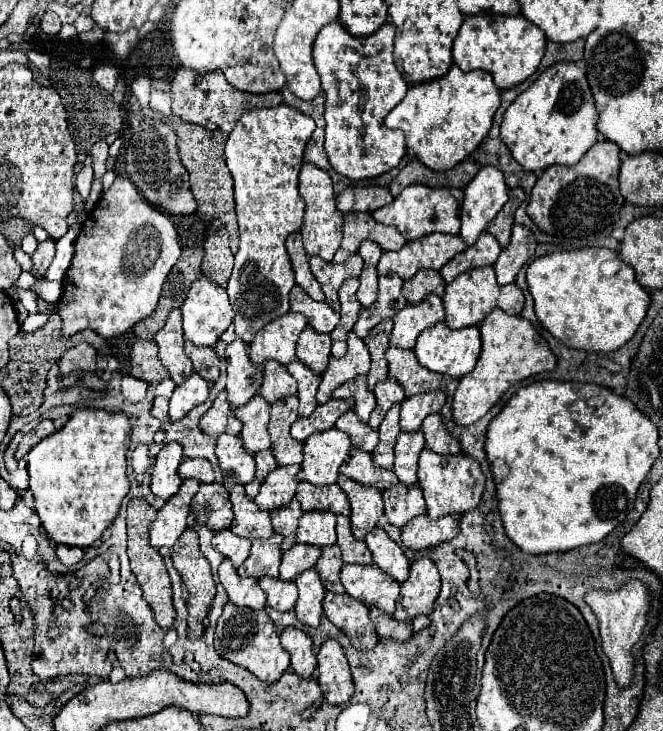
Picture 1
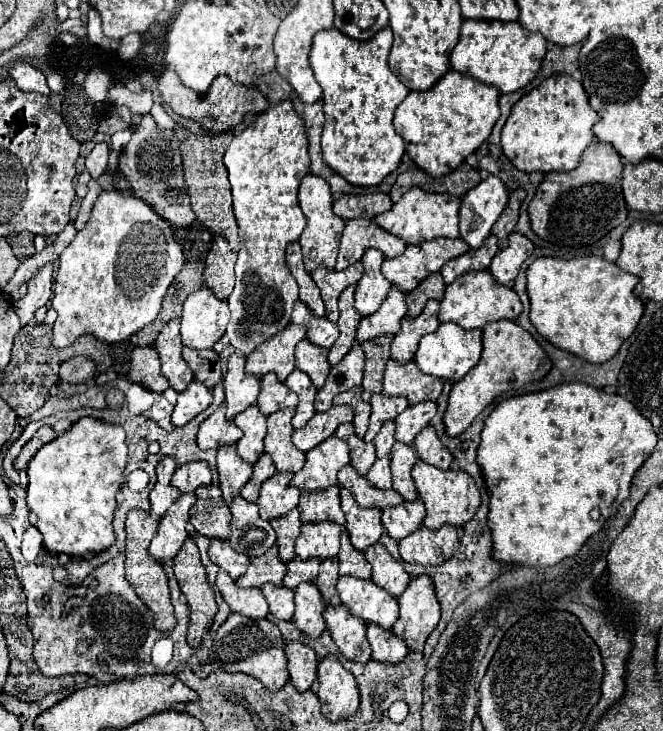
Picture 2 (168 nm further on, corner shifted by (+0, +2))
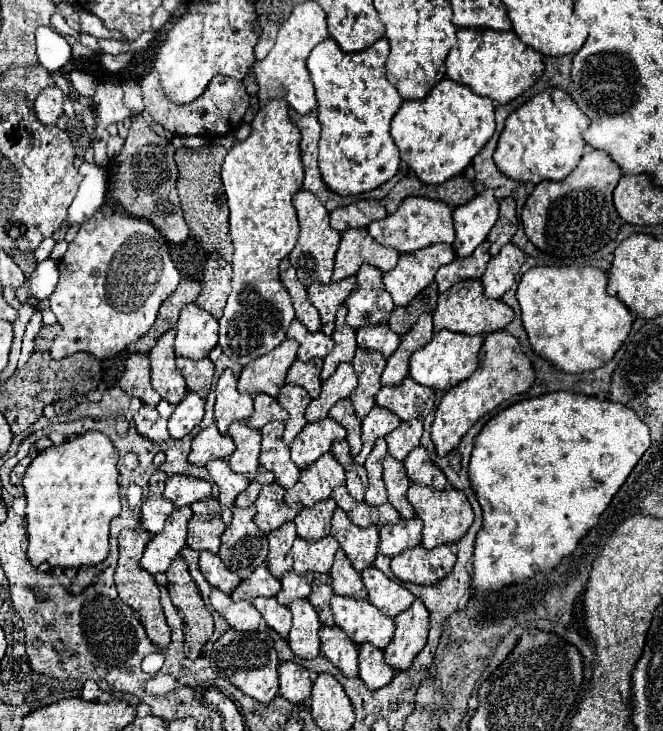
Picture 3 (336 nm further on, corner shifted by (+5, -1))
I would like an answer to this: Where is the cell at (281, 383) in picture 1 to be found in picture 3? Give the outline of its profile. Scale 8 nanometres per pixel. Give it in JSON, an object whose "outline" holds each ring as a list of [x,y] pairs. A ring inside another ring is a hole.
{"outline":[[[256,394],[254,396],[254,414],[248,420],[248,426],[254,430],[260,430],[262,426],[266,426],[272,420],[280,420],[286,422],[288,414],[286,410],[278,404],[278,400],[274,400],[272,396],[266,394]]]}

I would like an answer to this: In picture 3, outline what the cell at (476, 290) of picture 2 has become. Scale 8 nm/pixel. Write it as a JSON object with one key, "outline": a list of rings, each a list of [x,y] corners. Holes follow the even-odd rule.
{"outline":[[[464,280],[438,296],[438,306],[432,318],[434,318],[434,332],[446,328],[450,332],[464,332],[464,334],[490,334],[496,330],[504,330],[508,322],[512,322],[514,310],[502,300],[486,298],[484,288],[478,280]]]}

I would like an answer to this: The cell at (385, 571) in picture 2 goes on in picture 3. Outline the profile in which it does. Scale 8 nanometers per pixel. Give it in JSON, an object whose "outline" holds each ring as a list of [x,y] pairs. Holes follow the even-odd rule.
{"outline":[[[374,566],[362,572],[362,580],[368,590],[368,602],[390,618],[396,618],[414,602],[414,594],[410,590],[406,590],[400,582],[392,582]]]}

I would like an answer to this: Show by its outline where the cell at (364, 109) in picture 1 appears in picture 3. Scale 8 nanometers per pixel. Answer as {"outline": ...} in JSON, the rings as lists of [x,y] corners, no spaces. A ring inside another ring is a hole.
{"outline":[[[326,38],[320,42],[308,56],[308,70],[312,76],[312,84],[316,88],[316,100],[318,100],[318,120],[322,126],[322,136],[320,136],[320,154],[318,154],[318,166],[322,172],[322,180],[326,186],[340,194],[340,196],[350,196],[350,194],[362,194],[370,192],[384,182],[388,182],[400,166],[400,154],[396,144],[392,142],[390,136],[390,122],[394,114],[400,110],[402,98],[398,90],[388,82],[386,78],[386,58],[390,52],[390,44],[386,38],[378,40],[370,48],[362,52],[342,52],[336,44],[336,40]]]}

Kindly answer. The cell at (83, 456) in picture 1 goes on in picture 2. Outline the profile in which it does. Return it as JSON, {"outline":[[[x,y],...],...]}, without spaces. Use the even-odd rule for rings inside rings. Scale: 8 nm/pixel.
{"outline":[[[95,417],[79,419],[71,429],[35,453],[27,467],[27,505],[37,515],[37,529],[43,535],[47,551],[85,557],[113,545],[115,533],[111,521],[125,465],[127,445],[123,427]]]}

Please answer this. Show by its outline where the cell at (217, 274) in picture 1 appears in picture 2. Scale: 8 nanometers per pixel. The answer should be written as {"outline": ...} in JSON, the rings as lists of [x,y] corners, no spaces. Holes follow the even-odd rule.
{"outline":[[[217,237],[211,245],[211,253],[207,253],[207,259],[205,259],[203,281],[219,299],[227,299],[233,289],[235,261],[237,261],[237,255],[229,249],[225,237]]]}

